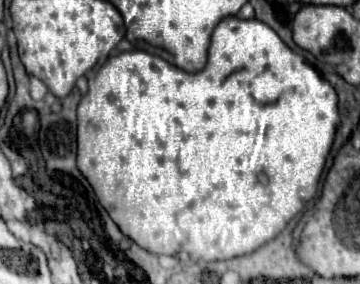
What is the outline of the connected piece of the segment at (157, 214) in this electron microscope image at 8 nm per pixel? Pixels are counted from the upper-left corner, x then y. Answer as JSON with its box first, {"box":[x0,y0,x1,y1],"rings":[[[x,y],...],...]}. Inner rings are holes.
{"box":[78,17,340,261],"rings":[[[226,17],[216,25],[212,33],[208,63],[198,73],[186,73],[146,51],[126,51],[108,57],[108,61],[100,67],[100,71],[94,77],[94,83],[90,85],[88,93],[82,97],[78,105],[78,169],[86,179],[90,179],[90,185],[98,201],[102,193],[102,207],[108,211],[110,219],[120,227],[120,231],[126,237],[130,237],[142,249],[154,255],[182,255],[182,257],[190,257],[190,261],[234,259],[240,255],[248,255],[256,251],[260,245],[272,241],[290,223],[290,219],[302,211],[304,203],[308,203],[316,195],[318,179],[324,169],[326,155],[332,147],[336,127],[340,123],[336,103],[338,97],[332,85],[311,64],[304,61],[304,57],[296,55],[266,23],[258,19]],[[222,83],[224,83],[224,93],[216,99]]]}

